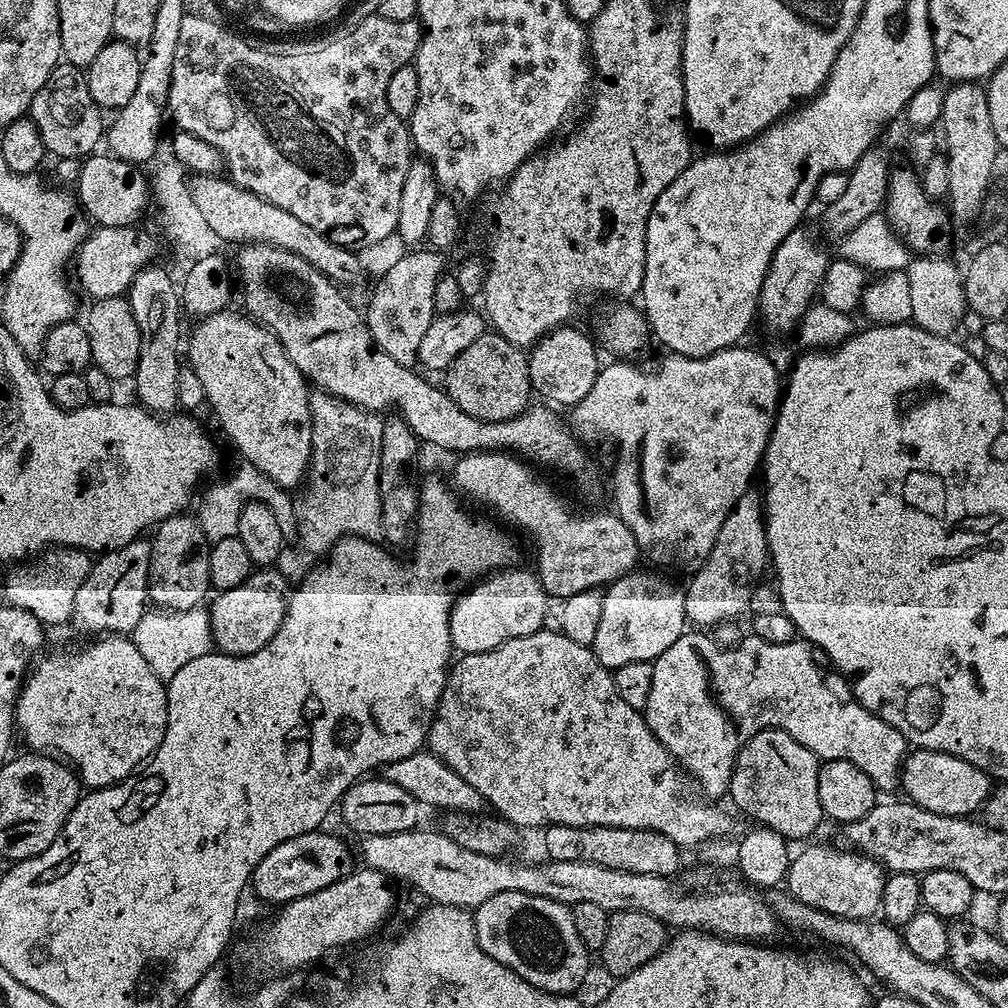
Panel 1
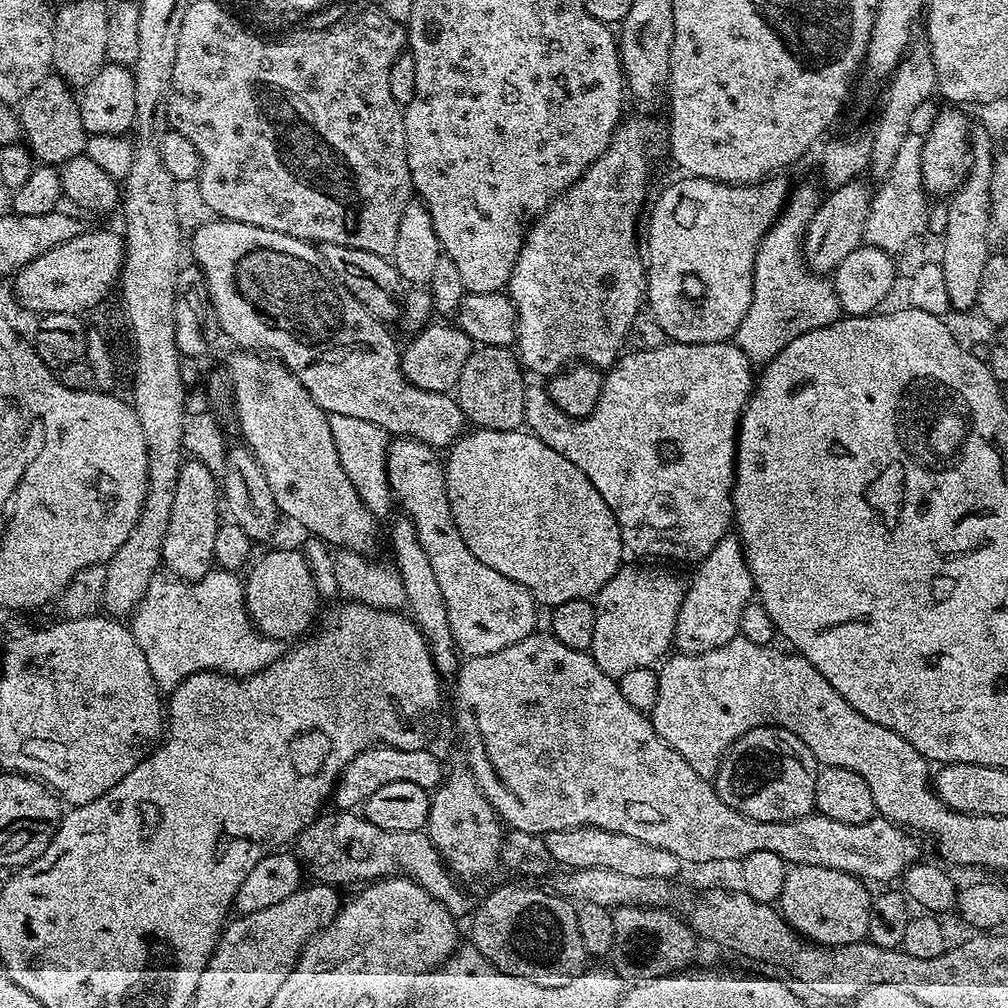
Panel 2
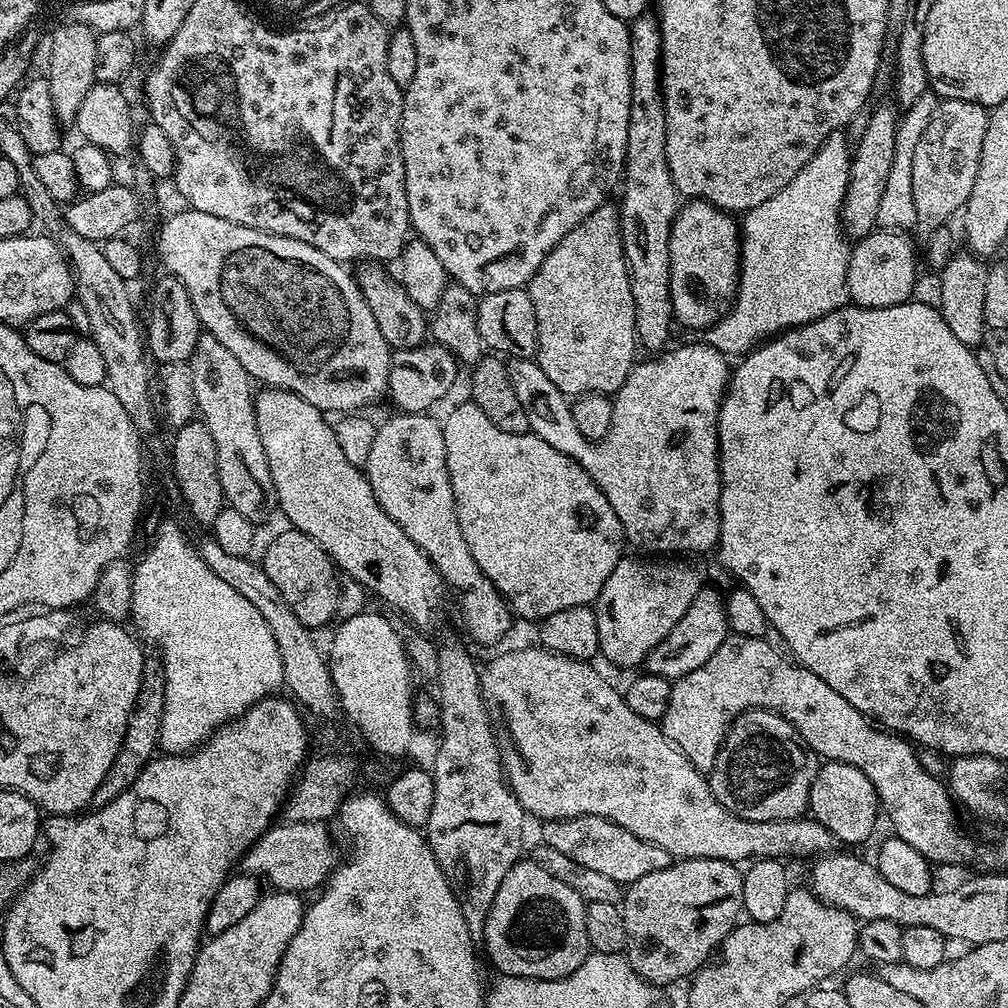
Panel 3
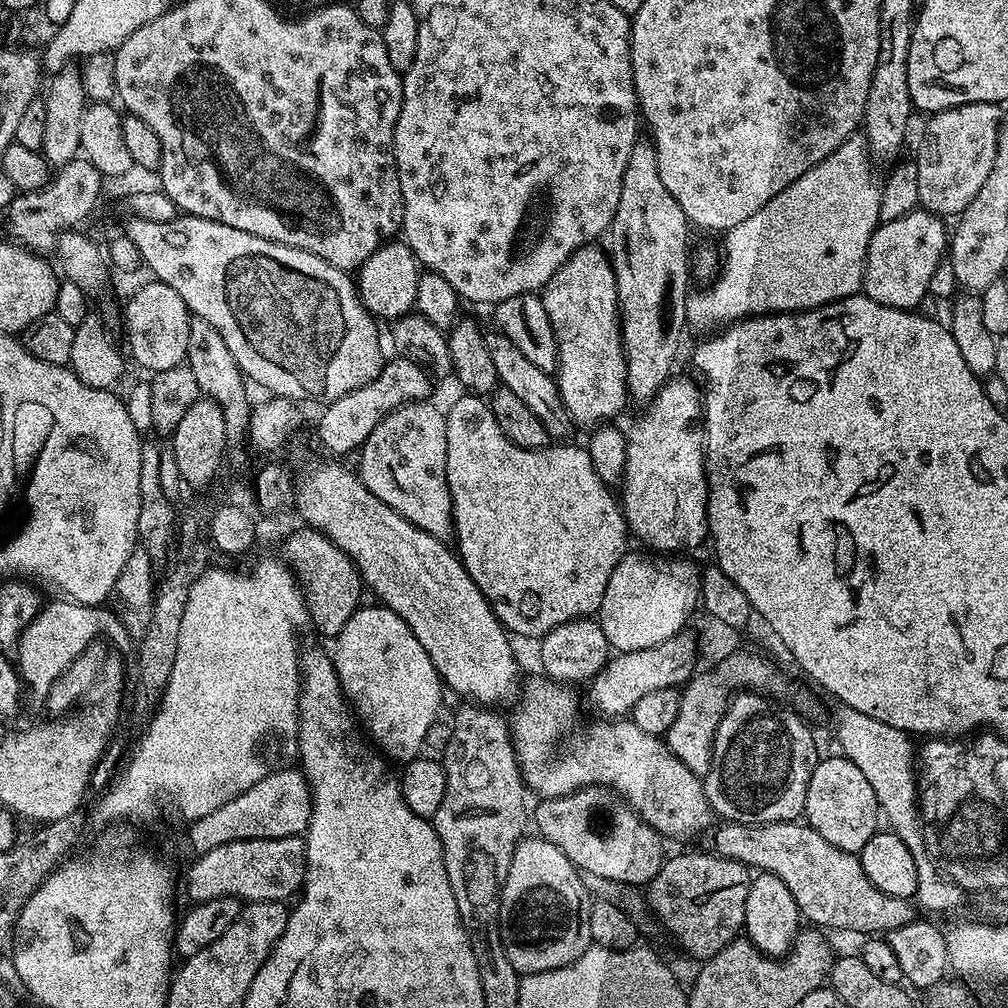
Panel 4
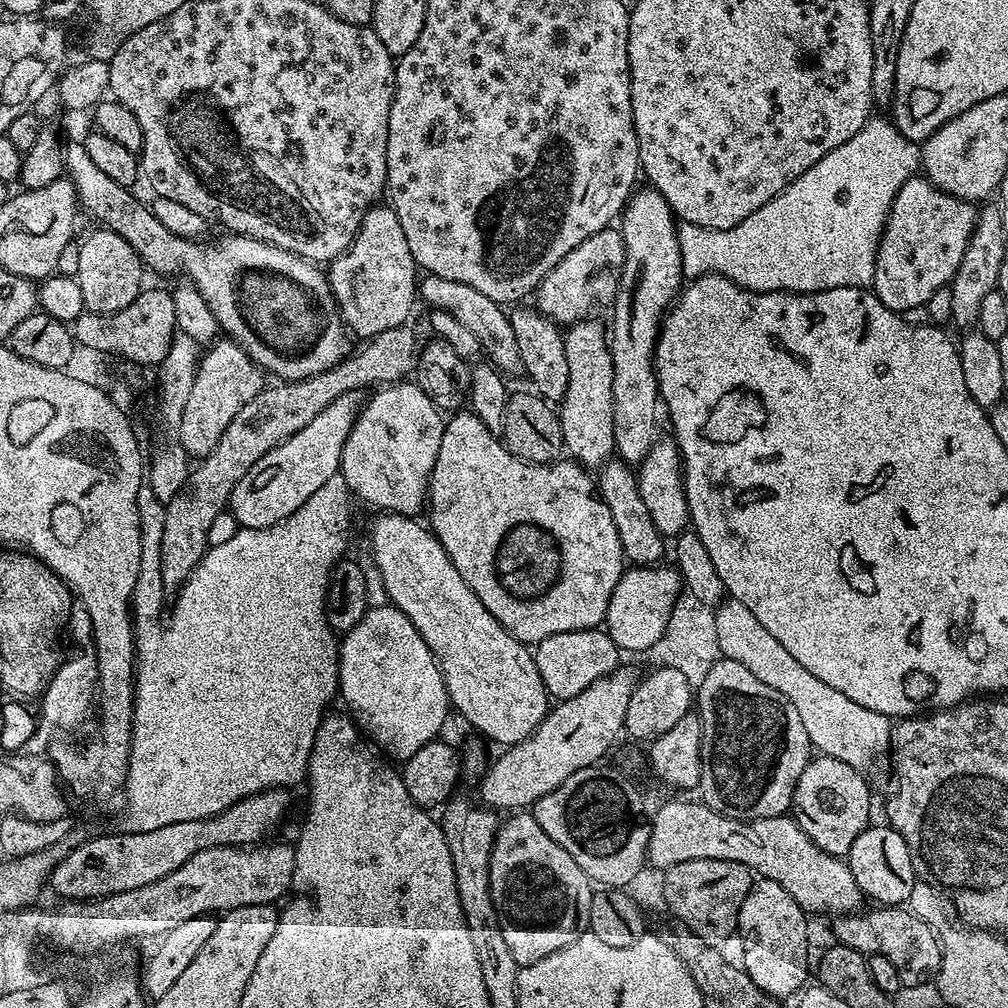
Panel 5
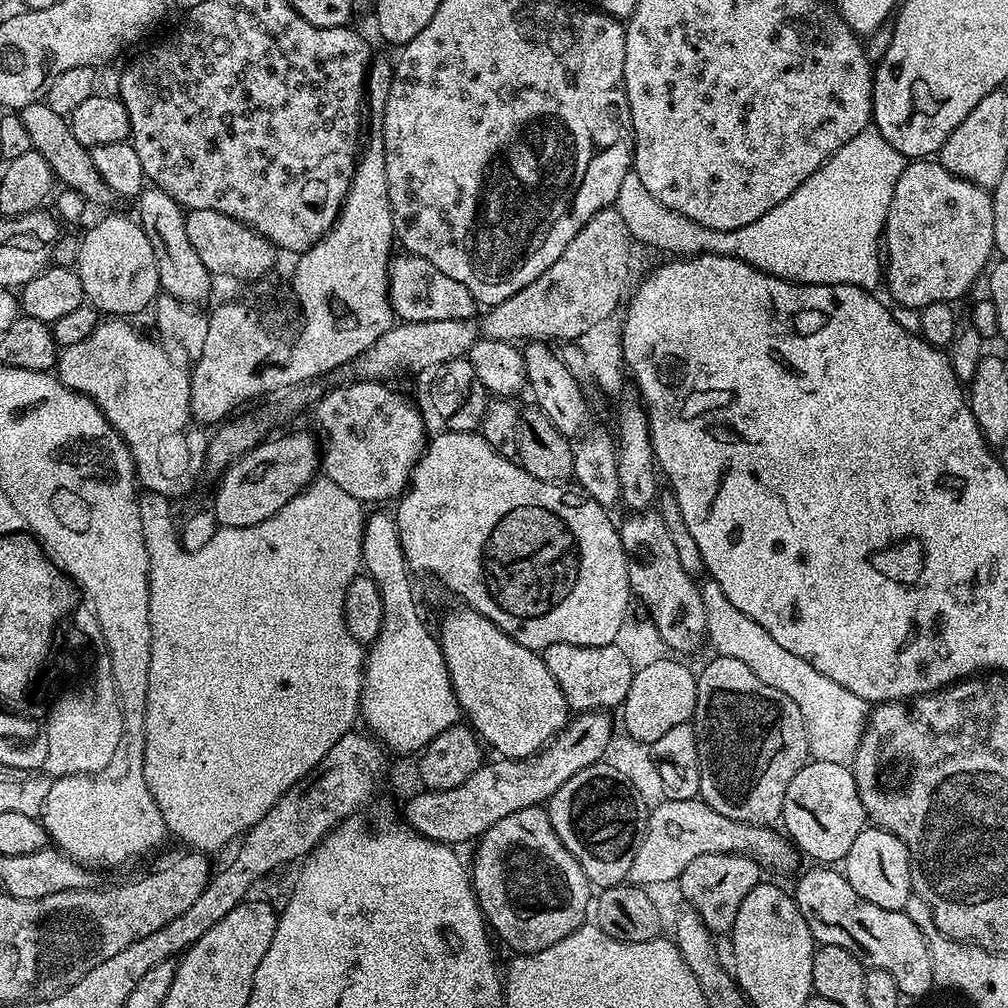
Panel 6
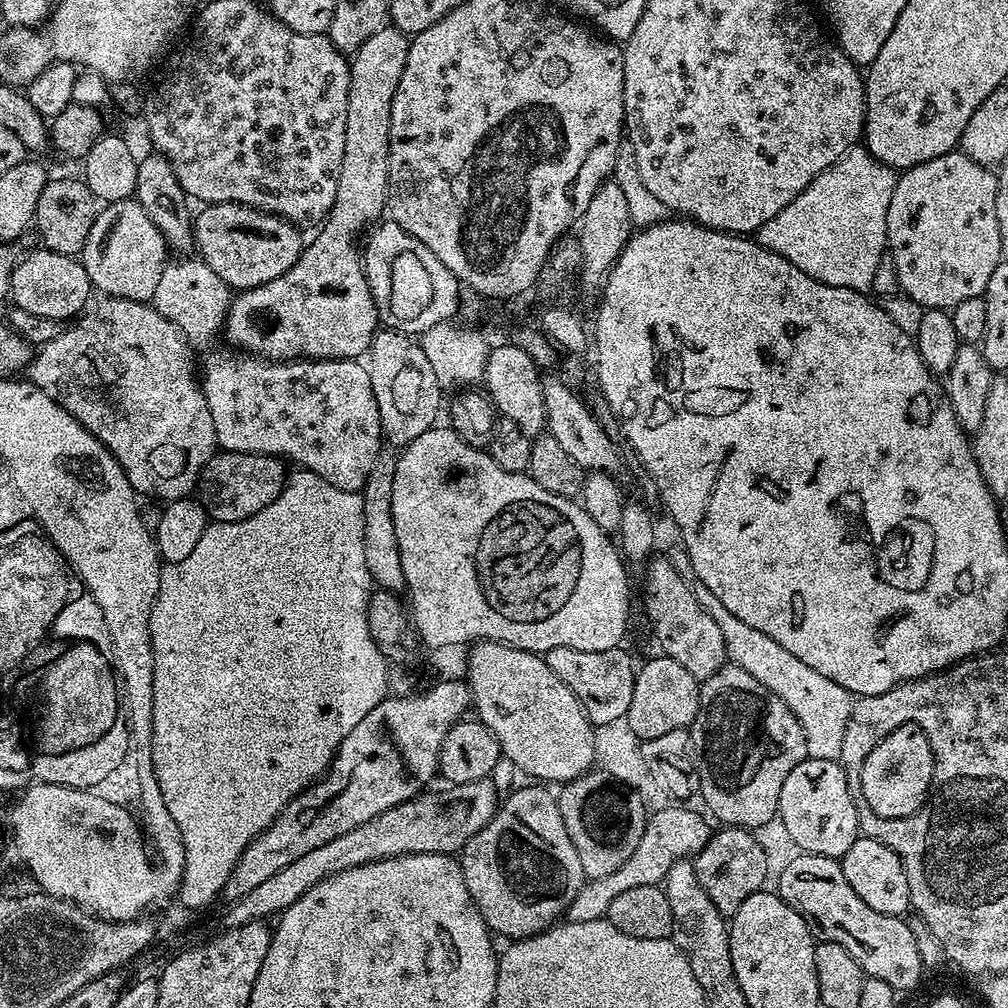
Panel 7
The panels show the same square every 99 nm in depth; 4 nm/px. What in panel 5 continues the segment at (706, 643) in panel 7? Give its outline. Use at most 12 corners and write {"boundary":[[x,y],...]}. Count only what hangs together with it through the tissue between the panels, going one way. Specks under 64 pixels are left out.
{"boundary":[[633,465],[599,469],[598,491],[618,526],[625,561],[663,561]]}

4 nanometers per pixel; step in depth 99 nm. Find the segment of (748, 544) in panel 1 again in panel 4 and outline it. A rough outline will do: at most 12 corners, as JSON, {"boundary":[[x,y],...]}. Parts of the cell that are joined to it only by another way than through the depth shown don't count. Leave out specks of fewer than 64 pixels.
{"boundary":[[697,641],[613,655],[587,685],[593,710],[624,718],[642,694],[679,689]]}

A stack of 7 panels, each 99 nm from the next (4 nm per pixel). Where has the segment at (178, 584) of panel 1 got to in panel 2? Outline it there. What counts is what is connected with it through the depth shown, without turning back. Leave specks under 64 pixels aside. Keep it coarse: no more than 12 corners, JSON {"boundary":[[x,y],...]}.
{"boundary":[[185,459],[160,551],[184,582],[213,571],[217,473]]}

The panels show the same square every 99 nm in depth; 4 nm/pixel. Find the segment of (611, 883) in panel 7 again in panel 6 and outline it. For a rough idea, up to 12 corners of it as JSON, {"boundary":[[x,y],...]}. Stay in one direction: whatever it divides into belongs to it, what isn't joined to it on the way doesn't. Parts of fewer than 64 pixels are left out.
{"boundary":[[703,800],[649,811],[627,883],[679,881],[702,854],[788,868],[791,843]]}

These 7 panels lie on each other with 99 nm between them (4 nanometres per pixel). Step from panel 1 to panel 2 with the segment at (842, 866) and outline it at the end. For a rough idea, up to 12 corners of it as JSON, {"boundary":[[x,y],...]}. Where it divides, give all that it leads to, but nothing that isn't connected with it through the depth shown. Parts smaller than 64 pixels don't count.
{"boundary":[[826,866],[789,867],[778,901],[814,944],[865,939],[873,893]]}

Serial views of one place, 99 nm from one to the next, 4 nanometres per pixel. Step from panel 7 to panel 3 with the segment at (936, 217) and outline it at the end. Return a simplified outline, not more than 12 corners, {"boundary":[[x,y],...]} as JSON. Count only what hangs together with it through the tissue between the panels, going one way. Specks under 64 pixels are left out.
{"boundary":[[873,230],[848,253],[858,308],[913,299],[918,248]]}

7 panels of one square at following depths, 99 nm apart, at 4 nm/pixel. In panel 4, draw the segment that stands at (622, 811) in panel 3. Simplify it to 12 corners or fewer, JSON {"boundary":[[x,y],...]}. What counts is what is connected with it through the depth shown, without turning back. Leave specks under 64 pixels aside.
{"boundary":[[543,674],[507,726],[537,797],[603,784],[661,837],[714,820],[703,779],[631,718],[556,747],[577,689]]}

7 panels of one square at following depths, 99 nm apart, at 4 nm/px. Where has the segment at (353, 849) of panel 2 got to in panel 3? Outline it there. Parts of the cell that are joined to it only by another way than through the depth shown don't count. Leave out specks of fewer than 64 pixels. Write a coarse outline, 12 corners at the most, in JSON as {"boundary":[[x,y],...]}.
{"boundary":[[324,822],[273,826],[244,853],[249,876],[305,894],[336,871]]}

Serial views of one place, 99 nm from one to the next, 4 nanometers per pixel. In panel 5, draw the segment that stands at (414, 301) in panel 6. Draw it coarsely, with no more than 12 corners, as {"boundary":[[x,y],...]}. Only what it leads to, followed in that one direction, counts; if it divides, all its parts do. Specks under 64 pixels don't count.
{"boundary":[[425,275],[418,296],[458,318],[501,373],[521,371],[511,315],[474,286]]}

